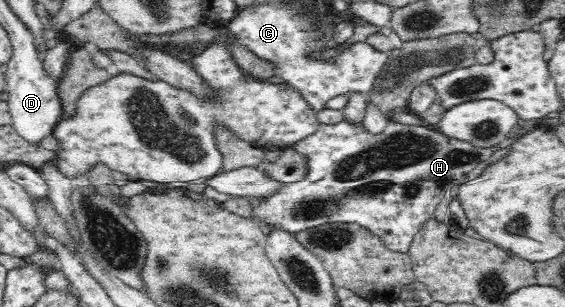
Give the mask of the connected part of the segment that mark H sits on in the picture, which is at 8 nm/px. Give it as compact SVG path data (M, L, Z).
M390 119L386 128L380 134L374 134L369 130L365 129L362 122L360 124L356 122L350 122L349 120L344 120L338 124L322 124L318 125L318 128L310 135L304 138L304 140L299 140L296 144L293 144L292 148L299 156L306 157L306 167L308 167L308 172L302 180L292 183L282 183L282 186L278 188L274 194L266 196L266 198L252 198L251 196L245 197L252 206L252 220L258 220L258 222L264 222L264 224L276 225L280 229L295 235L297 232L302 232L309 228L316 228L321 224L330 223L358 223L362 227L370 230L378 238L382 239L382 242L386 245L386 248L392 249L394 252L409 254L409 248L411 242L414 240L415 234L422 228L422 225L434 217L434 212L436 212L436 206L440 201L446 196L446 192L458 192L458 186L465 182L465 177L468 172L472 172L480 162L490 158L492 153L492 147L490 148L478 148L474 147L470 141L462 141L454 138L448 137L440 130L432 130L430 126L426 123L421 125L406 125L398 123L394 119Z

